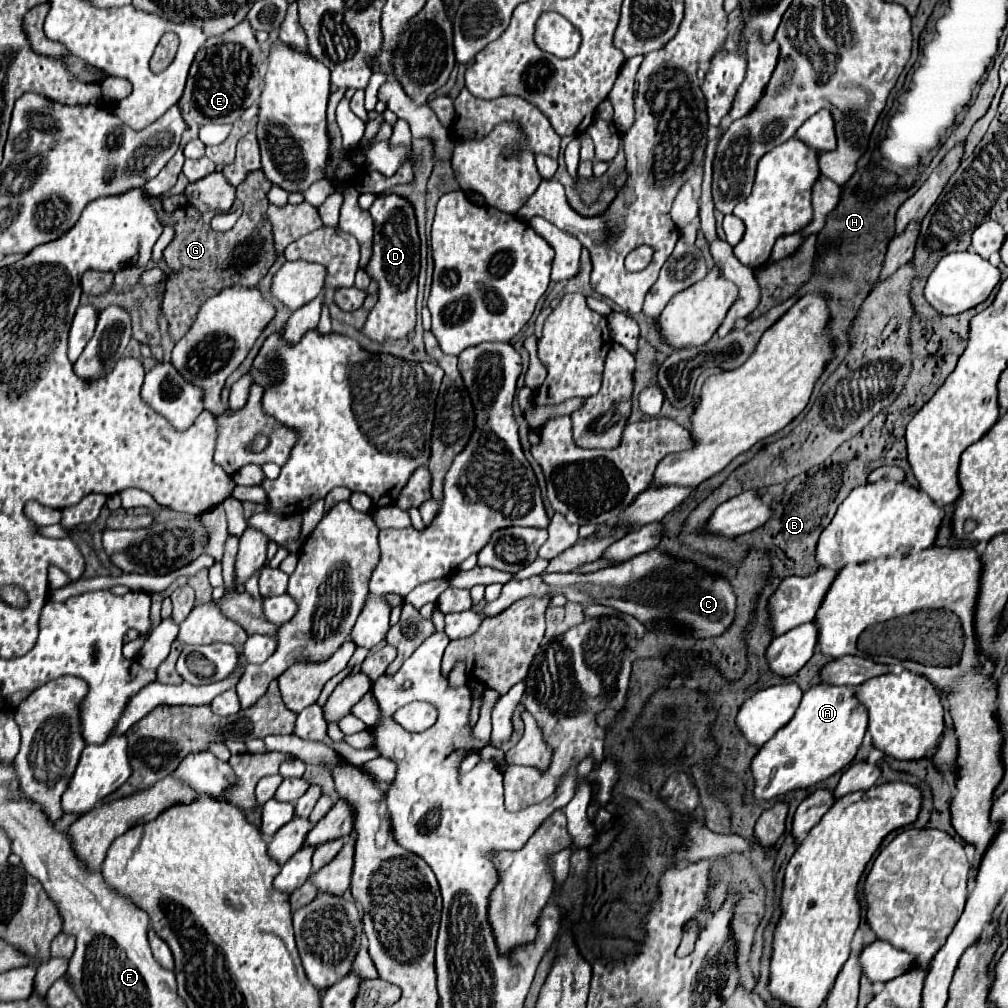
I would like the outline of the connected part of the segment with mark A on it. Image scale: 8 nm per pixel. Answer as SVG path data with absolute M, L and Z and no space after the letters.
M821 682L811 686L793 720L783 726L751 762L755 776L755 798L771 800L797 788L809 788L851 764L867 730L867 710L849 686Z

